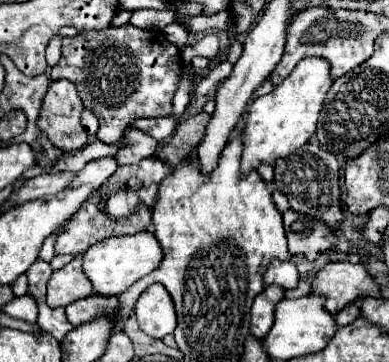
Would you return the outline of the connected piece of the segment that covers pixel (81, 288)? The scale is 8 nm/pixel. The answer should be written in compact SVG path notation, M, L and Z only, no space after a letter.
M81 254L69 262L69 266L55 270L47 284L47 306L49 308L65 308L67 304L87 298L93 294L93 286L85 280L81 270Z

